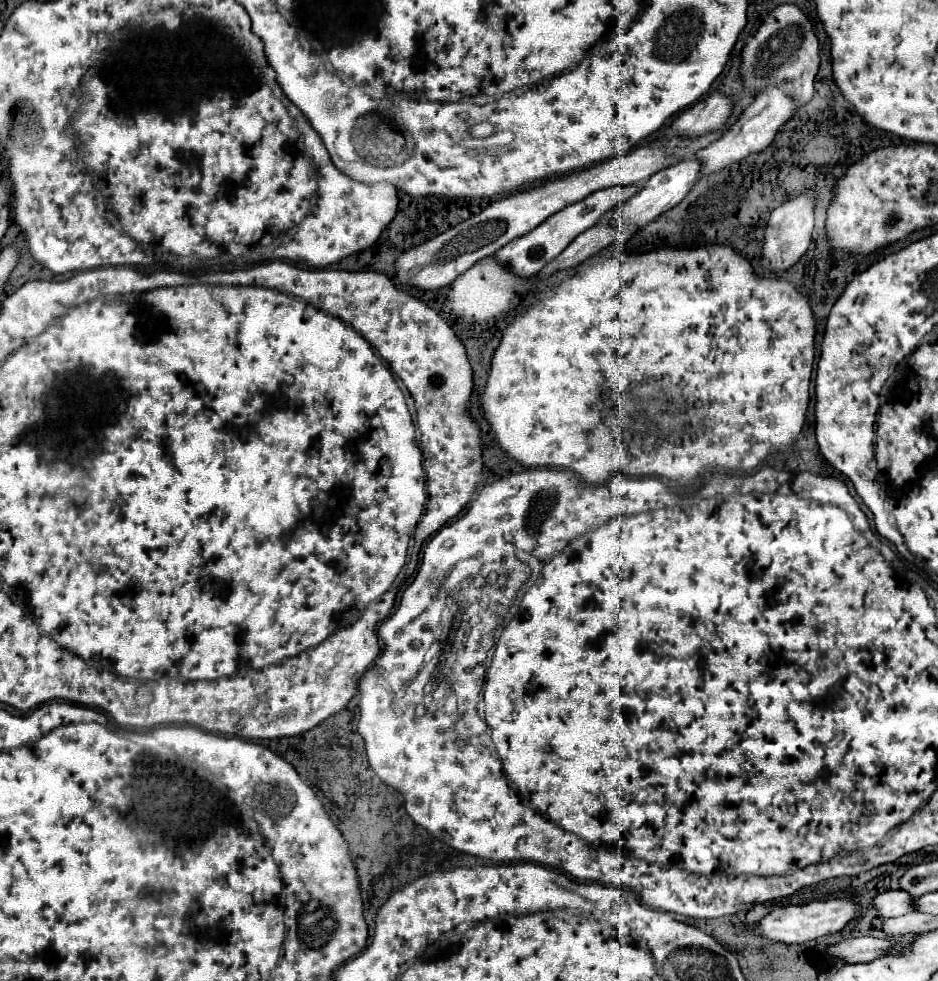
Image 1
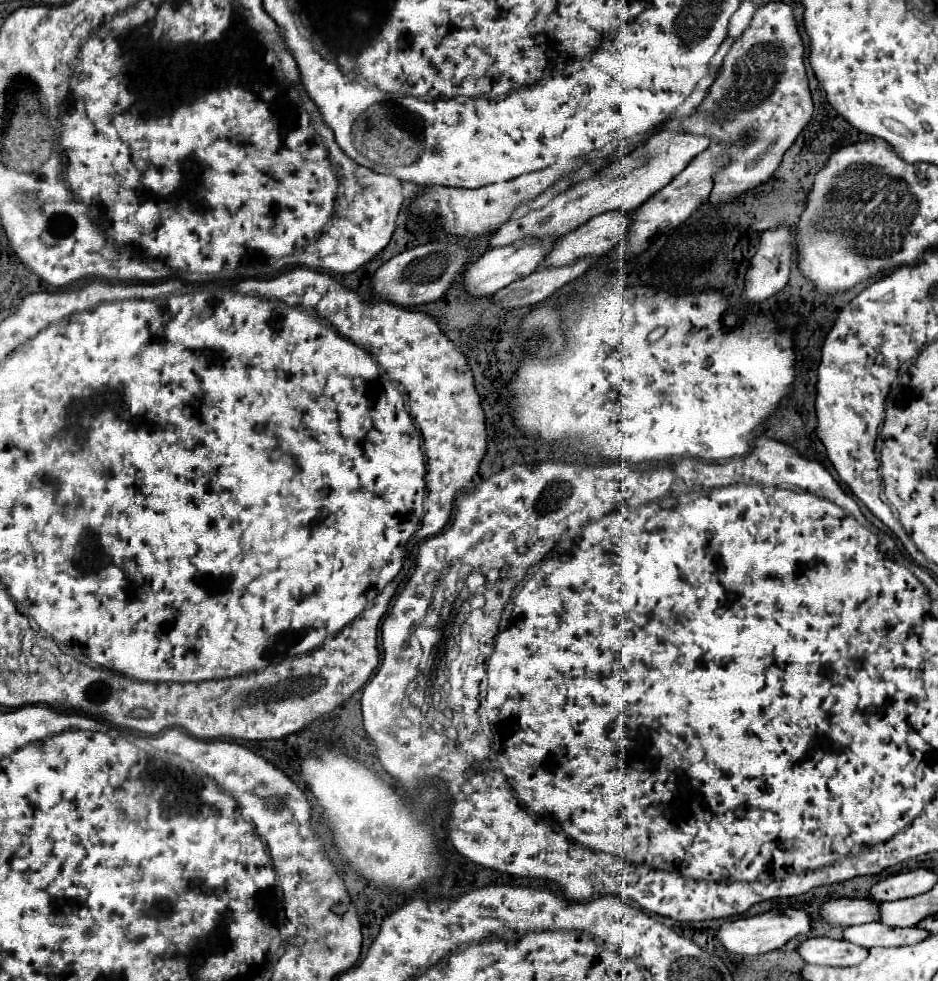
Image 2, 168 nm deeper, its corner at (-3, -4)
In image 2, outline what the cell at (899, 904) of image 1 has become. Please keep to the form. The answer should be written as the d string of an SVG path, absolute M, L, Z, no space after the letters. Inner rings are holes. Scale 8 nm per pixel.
M836 898L828 900L820 906L820 920L836 926L854 926L854 924L866 924L876 922L876 904L862 898Z

